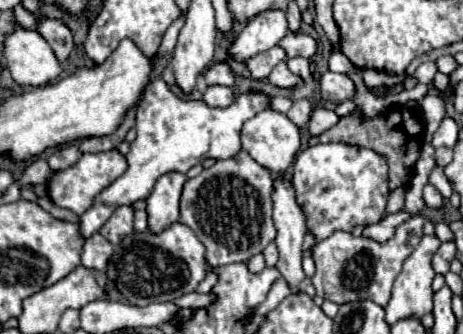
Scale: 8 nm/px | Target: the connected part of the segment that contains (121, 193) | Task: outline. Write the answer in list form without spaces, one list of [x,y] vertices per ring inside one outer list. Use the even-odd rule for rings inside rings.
[[[154,80],[146,92],[142,102],[138,104],[138,112],[136,112],[136,140],[130,144],[130,152],[126,154],[126,162],[128,162],[128,170],[114,180],[108,188],[104,188],[92,202],[92,206],[80,216],[80,236],[82,238],[90,238],[94,232],[98,232],[102,228],[102,224],[114,214],[114,210],[120,204],[134,204],[136,200],[146,200],[148,194],[152,192],[156,180],[162,174],[168,172],[188,172],[192,166],[202,164],[206,158],[232,158],[234,154],[240,152],[240,130],[242,124],[246,120],[250,120],[252,116],[256,116],[258,112],[268,108],[268,96],[258,94],[258,92],[248,92],[244,96],[238,96],[234,104],[230,104],[228,108],[210,108],[206,106],[202,100],[184,100],[178,98],[170,86],[164,80]]]

